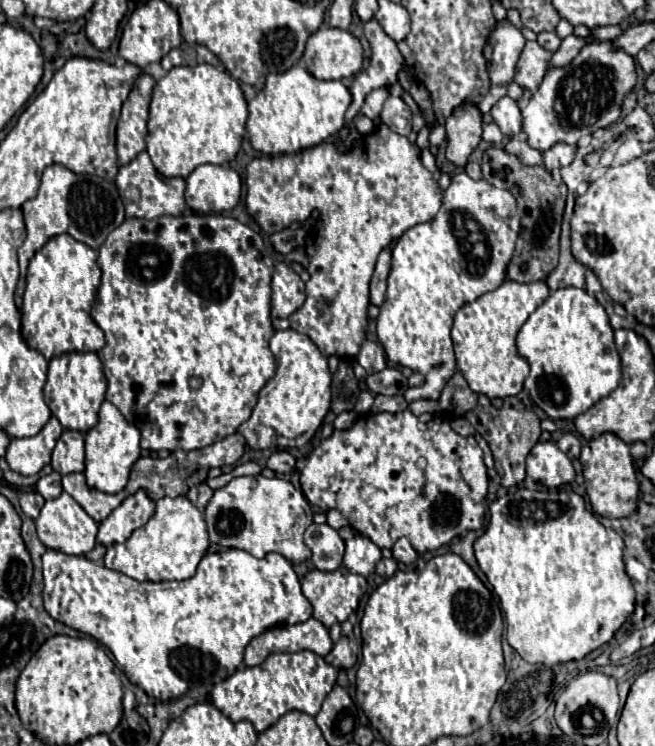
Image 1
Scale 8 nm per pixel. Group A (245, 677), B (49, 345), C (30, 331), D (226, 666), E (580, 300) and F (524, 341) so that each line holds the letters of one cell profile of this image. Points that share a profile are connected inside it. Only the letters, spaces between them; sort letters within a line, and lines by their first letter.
A
B C
D
E F

